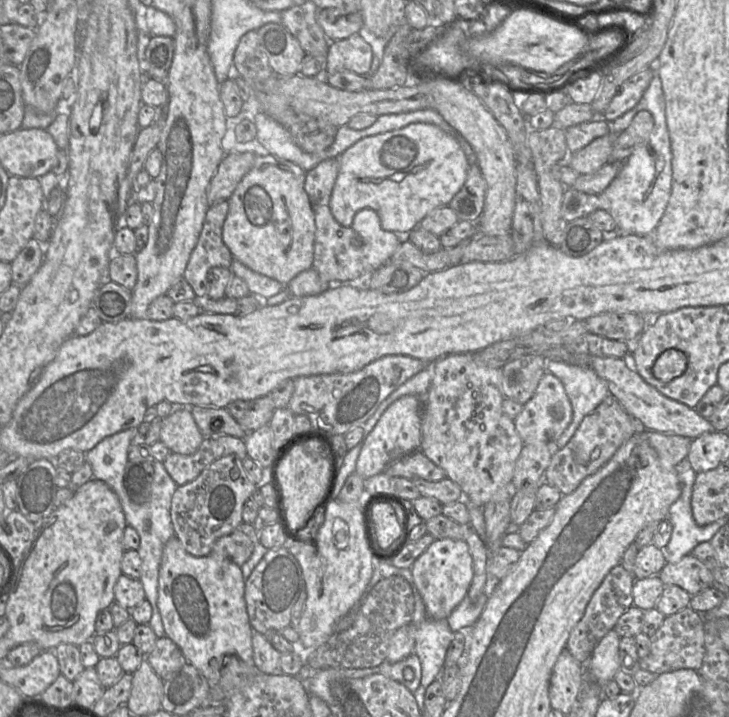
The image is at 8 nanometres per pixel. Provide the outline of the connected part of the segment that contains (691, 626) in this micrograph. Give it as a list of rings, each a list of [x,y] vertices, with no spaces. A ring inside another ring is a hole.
[[[691,607],[666,616],[660,628],[650,637],[650,653],[640,659],[640,669],[662,674],[679,669],[694,669],[698,671],[702,666],[705,656],[705,620],[704,615],[696,612]]]

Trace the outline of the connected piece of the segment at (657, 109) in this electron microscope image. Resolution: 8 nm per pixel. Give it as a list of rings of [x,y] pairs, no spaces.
[[[654,66],[653,78],[640,101],[610,123],[610,133],[618,135],[629,127],[635,115],[642,110],[649,111],[654,118],[654,128],[648,141],[633,151],[623,162],[616,178],[598,195],[599,209],[606,210],[616,222],[616,234],[652,236],[669,202],[672,189],[672,150],[665,107],[661,79]]]

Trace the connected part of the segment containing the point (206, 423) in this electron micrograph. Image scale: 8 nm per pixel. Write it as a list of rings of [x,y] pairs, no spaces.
[[[202,406],[188,408],[191,408],[193,418],[204,439],[230,435],[245,440],[247,433],[241,428],[238,421],[231,416],[226,408]]]

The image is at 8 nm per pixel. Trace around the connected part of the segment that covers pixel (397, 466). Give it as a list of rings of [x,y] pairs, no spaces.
[[[421,451],[398,458],[391,462],[384,472],[390,477],[421,478],[426,481],[441,481],[447,478],[446,472]]]

